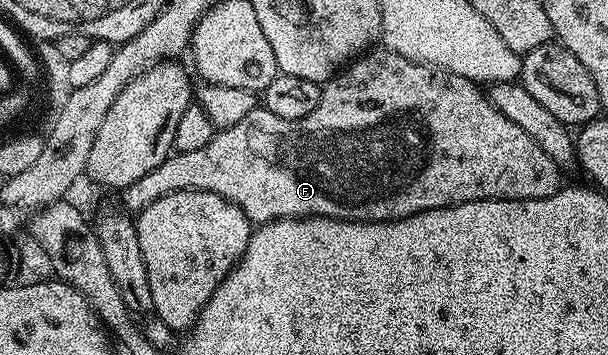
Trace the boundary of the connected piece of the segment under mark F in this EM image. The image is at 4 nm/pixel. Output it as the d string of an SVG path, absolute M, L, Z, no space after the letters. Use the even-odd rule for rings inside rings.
M387 50L369 51L359 58L353 59L343 70L336 72L333 78L327 81L320 89L320 101L306 118L297 120L287 120L278 118L278 114L270 114L263 106L258 106L242 118L242 122L234 122L234 126L219 129L206 146L201 146L199 150L189 152L173 151L150 174L142 174L138 182L131 184L129 188L123 189L123 207L129 213L139 214L143 208L150 206L158 198L162 198L171 192L181 192L182 190L202 190L210 194L218 194L230 202L237 204L246 214L246 218L251 220L253 225L269 224L271 220L295 220L306 216L325 216L335 220L401 220L407 216L413 216L419 212L425 212L431 208L451 208L453 204L465 204L471 200L537 200L546 198L554 194L562 186L561 169L522 130L519 126L514 126L506 114L502 114L486 99L485 93L473 81L462 78L453 72L447 72L441 68L431 68L428 64L419 64L410 58L402 58L402 54Z

